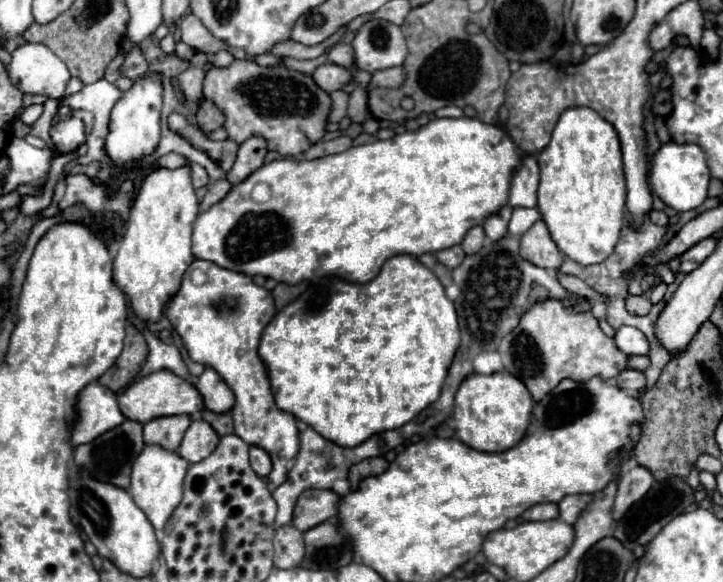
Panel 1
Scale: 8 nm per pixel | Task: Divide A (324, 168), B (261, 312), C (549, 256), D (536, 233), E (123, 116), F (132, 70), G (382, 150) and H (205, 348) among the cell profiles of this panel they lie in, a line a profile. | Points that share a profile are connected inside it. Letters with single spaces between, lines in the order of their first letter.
A G
B H
C D
E
F

